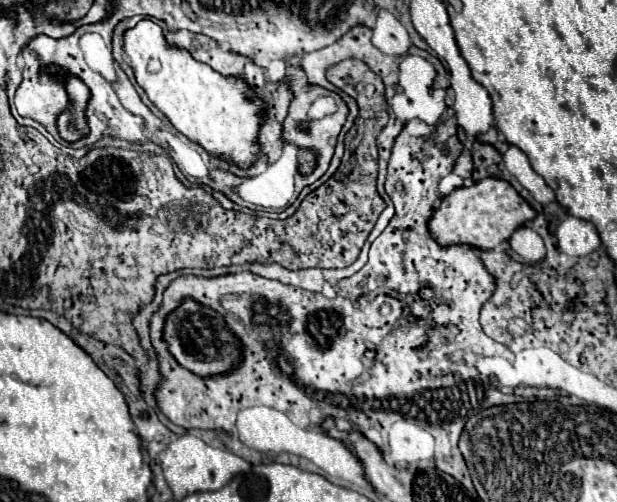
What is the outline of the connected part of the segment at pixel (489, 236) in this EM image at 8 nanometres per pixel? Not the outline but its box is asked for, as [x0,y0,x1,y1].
[428,177,536,251]

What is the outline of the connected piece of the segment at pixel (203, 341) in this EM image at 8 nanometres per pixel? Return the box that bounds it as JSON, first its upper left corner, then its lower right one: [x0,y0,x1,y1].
[164,299,240,377]

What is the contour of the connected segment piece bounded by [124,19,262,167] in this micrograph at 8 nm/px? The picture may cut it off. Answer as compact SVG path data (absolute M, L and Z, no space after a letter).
M150 19L124 33L124 51L130 57L138 85L180 133L200 143L212 155L220 155L240 167L252 165L258 157L256 137L262 103L250 99L252 91L246 89L244 81L216 73L208 65L194 61L184 49L168 47L162 29Z

